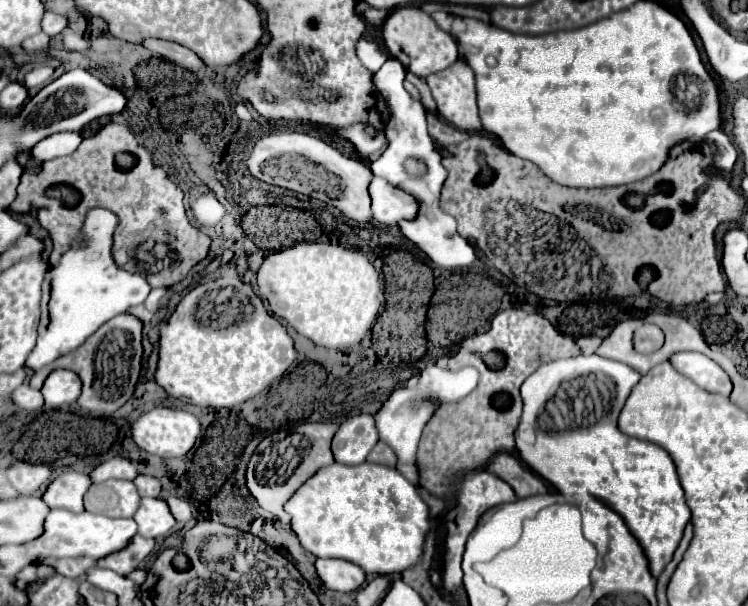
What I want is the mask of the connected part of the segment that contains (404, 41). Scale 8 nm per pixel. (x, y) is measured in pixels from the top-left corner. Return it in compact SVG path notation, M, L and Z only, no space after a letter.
M416 7L396 9L382 27L382 39L384 39L384 45L390 53L390 57L398 59L406 67L406 71L410 71L422 79L436 71L444 71L452 63L458 61L458 49L456 49L454 37L450 33L442 31L428 13L424 13L422 9L416 9Z

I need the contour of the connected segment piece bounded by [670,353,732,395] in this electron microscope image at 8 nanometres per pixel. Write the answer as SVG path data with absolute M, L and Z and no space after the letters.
M678 353L670 357L672 365L692 379L698 387L710 391L710 393L720 393L720 395L730 395L732 391L732 381L728 379L726 371L708 359L702 353Z

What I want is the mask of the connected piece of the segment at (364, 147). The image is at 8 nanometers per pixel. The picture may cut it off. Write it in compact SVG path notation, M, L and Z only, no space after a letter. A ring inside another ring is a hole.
M352 125L348 129L338 129L336 133L340 137L344 137L344 139L352 141L354 147L356 147L356 151L358 151L358 155L364 161L368 159L368 155L376 153L382 147L384 139L386 139L384 133L378 133L378 131L374 131L372 127L366 127L366 125Z

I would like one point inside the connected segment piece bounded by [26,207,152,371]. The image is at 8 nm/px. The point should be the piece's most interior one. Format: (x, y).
(87, 288)

